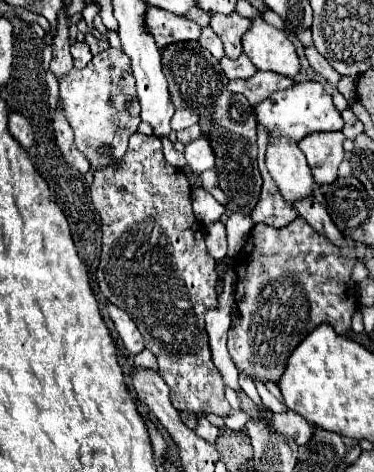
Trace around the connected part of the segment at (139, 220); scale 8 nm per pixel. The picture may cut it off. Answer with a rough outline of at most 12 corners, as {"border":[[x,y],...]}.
{"border":[[133,133],[95,171],[103,295],[177,411],[227,417],[215,259],[187,177]]}

